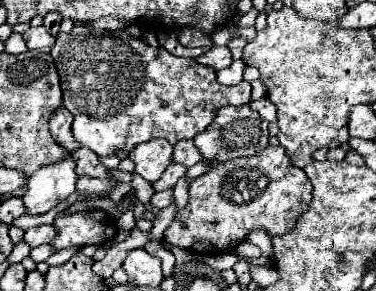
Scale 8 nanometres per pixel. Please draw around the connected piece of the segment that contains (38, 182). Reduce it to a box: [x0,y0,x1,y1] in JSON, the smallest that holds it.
[22,154,76,214]

